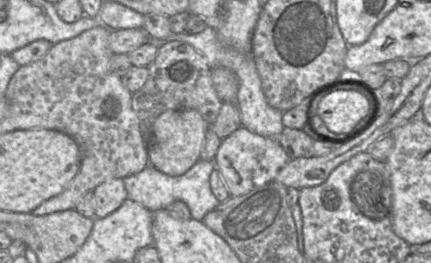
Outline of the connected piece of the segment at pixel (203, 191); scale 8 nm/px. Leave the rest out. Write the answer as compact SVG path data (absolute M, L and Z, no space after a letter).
M198 160L185 174L177 177L166 175L153 166L123 179L128 199L133 200L151 212L167 209L175 201L183 201L191 212L191 218L202 221L205 215L220 204L211 191L209 178L215 169L213 160Z

